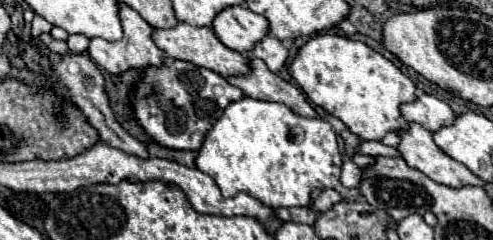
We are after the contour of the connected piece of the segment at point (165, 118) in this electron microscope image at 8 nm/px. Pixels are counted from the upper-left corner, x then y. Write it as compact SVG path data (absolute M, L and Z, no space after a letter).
M168 58L160 66L146 66L132 88L132 112L142 130L170 150L200 150L206 130L222 116L222 110L242 98L242 90L230 86L220 74L184 60Z

